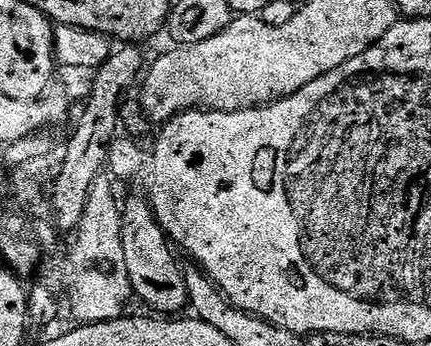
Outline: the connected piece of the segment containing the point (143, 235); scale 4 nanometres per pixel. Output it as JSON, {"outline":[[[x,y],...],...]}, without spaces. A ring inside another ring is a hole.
{"outline":[[[144,197],[129,198],[126,202],[124,199],[121,210],[121,243],[132,293],[137,298],[141,297],[153,309],[150,311],[158,315],[180,315],[184,311],[181,309],[186,309],[189,301],[185,275],[182,267],[177,267],[177,258],[173,255],[174,247],[170,239],[165,237],[165,231],[157,223],[157,218]]]}

